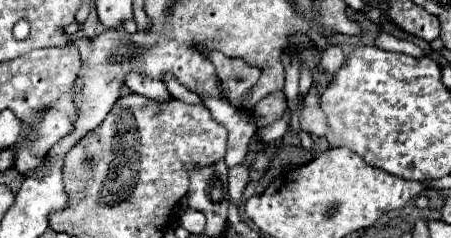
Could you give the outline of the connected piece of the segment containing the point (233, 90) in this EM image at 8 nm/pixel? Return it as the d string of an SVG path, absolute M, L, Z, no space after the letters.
M213 51L209 57L217 69L217 77L221 79L223 91L227 93L231 103L239 101L255 85L259 71L253 69L251 65L247 65L245 61L229 59L219 51Z

